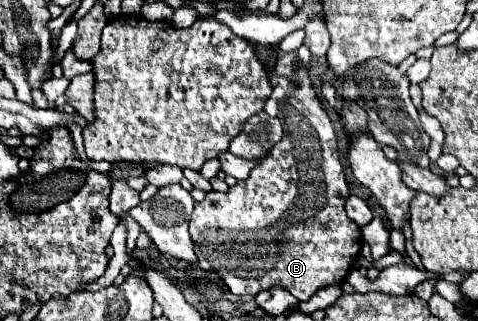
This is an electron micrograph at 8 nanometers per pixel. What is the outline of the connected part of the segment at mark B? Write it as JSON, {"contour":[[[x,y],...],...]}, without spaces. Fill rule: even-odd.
{"contour":[[[279,53],[275,73],[297,81],[297,91],[283,101],[285,105],[279,105],[277,117],[283,123],[283,139],[267,153],[267,157],[255,163],[247,179],[237,181],[227,193],[211,191],[201,203],[195,203],[195,211],[189,221],[189,233],[195,243],[199,267],[203,271],[215,271],[233,295],[239,295],[243,285],[249,295],[257,295],[271,287],[283,287],[299,301],[309,301],[319,289],[343,283],[361,251],[359,225],[347,219],[343,207],[349,197],[349,189],[339,161],[333,125],[311,89],[307,71],[301,69],[299,73],[293,73],[293,65],[295,53]]]}

